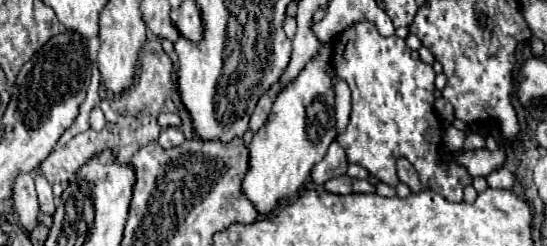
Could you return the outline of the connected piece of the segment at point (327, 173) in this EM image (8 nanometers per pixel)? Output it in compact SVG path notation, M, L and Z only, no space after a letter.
M334 141L330 147L328 147L328 153L326 157L314 165L310 177L314 183L326 183L328 179L332 177L340 177L346 173L346 167L348 167L348 161L346 161L346 155L344 155L344 149Z

